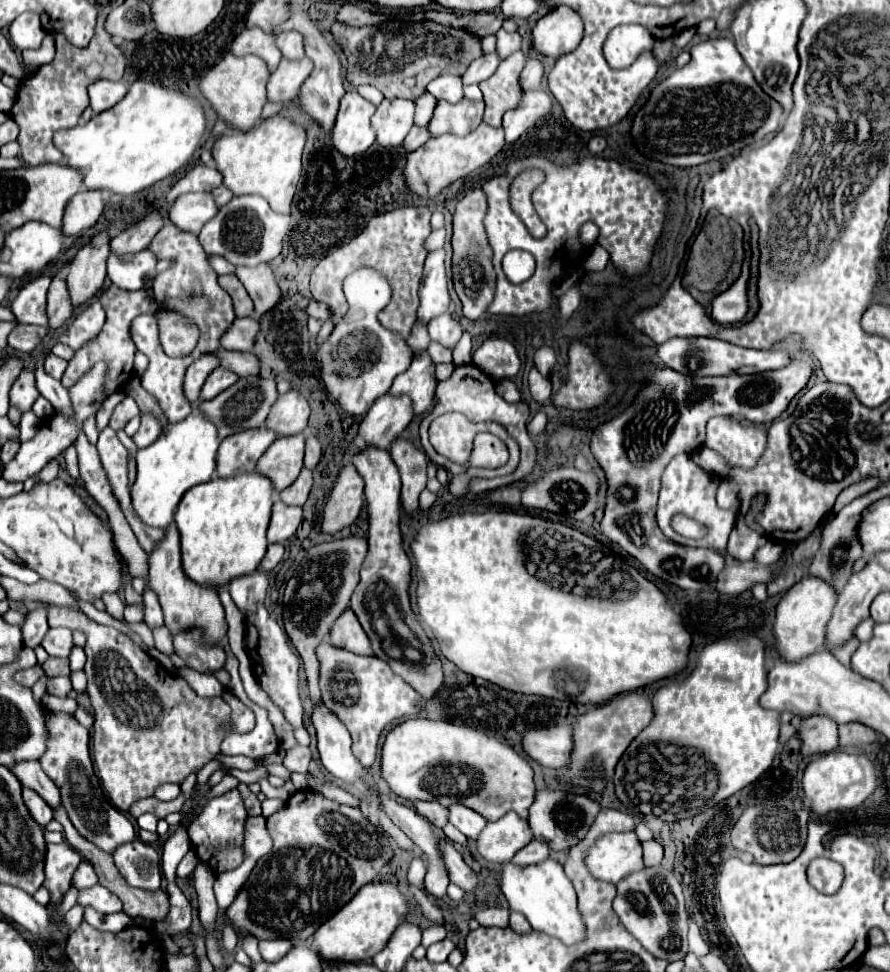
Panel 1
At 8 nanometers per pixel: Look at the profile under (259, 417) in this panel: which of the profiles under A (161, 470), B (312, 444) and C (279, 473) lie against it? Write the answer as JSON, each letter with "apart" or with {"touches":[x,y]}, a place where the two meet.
{"A":{"touches":[212,420]},"B":"apart","C":"apart"}

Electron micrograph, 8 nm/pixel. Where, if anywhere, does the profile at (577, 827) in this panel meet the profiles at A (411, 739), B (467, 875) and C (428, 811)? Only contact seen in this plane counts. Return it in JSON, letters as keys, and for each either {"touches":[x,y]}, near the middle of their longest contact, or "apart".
{"A":{"touches":[531,804]},"B":"apart","C":"apart"}

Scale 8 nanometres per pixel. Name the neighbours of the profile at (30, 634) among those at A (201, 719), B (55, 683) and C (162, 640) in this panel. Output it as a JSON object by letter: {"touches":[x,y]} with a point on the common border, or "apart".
{"A":{"touches":[46,619]},"B":"apart","C":"apart"}

